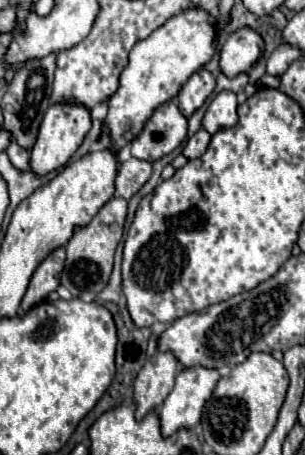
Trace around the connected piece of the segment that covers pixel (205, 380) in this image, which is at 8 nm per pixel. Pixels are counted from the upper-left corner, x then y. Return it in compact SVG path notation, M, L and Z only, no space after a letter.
M191 367L181 369L175 377L175 387L159 409L161 437L171 437L179 429L195 429L201 419L205 401L217 385L219 373L215 369Z

